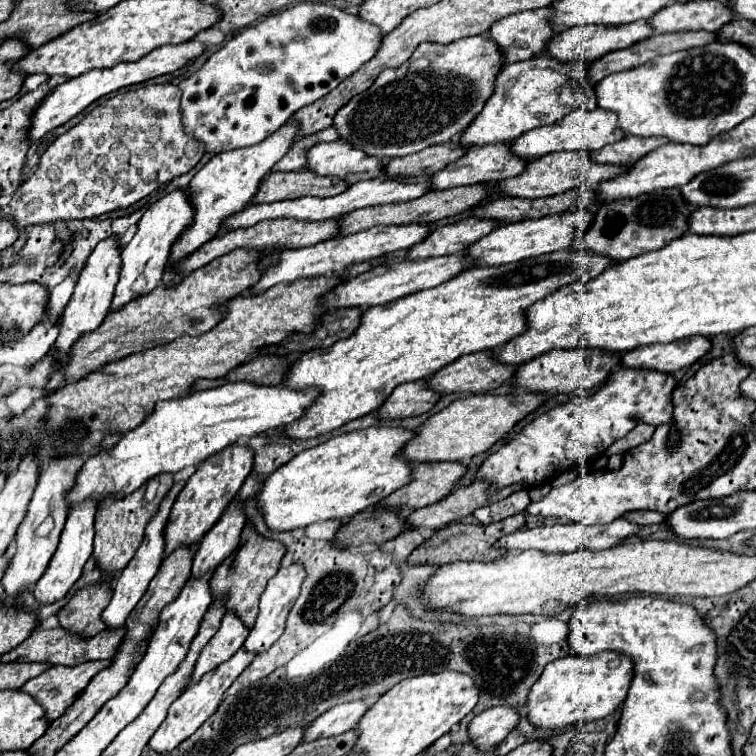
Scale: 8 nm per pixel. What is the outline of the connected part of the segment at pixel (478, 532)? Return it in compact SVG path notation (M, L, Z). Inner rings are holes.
M517 513L513 517L507 517L499 523L491 525L465 525L465 523L453 523L439 531L435 531L427 541L423 541L407 559L409 565L443 565L443 563L455 563L455 561L493 561L501 557L505 551L493 549L493 543L501 539L503 535L509 535L525 525L525 515Z

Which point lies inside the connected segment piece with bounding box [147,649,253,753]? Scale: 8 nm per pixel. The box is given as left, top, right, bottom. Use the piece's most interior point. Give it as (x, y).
(188, 713)

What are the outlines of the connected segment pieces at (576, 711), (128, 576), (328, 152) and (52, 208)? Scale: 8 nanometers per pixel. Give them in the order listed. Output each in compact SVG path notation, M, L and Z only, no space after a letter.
M597 653L591 657L569 655L551 661L529 691L527 719L533 727L561 729L577 721L597 721L611 715L623 701L633 677L631 659L617 653Z
M175 483L173 489L167 493L165 501L161 503L159 513L153 517L153 521L151 521L151 523L147 525L147 529L145 529L145 539L143 539L141 547L137 549L137 553L135 553L135 557L129 561L129 565L127 565L127 567L121 571L121 575L117 577L117 583L115 583L115 587L113 587L113 599L111 599L111 603L107 605L107 609L103 611L103 615L101 615L101 621L107 625L107 627L105 627L107 631L115 631L115 629L121 629L121 627L125 625L129 613L131 613L133 607L139 603L139 599L145 595L149 581L155 577L155 573L157 573L157 569L159 569L159 565L161 565L163 547L165 547L163 527L165 527L165 523L167 523L167 519L169 519L171 505L173 505L173 501L175 501L175 497L177 497L177 493L181 491L183 485L185 485L185 483Z
M343 139L331 143L317 143L307 151L305 169L315 175L331 175L343 179L347 185L373 179L381 173L383 161L349 147Z
M163 83L117 93L115 97L105 99L101 105L91 109L83 117L83 121L79 121L67 133L59 135L45 149L39 159L37 171L13 193L9 207L15 211L15 223L19 227L27 227L73 219L93 219L103 213L129 207L153 193L163 183L169 183L173 177L179 177L193 169L203 157L205 149L201 141L183 131L179 99L179 87Z

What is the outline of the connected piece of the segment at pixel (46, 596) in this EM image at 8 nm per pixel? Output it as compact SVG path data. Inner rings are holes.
M91 499L69 511L65 529L61 533L59 547L57 547L53 559L49 561L49 567L47 567L45 575L35 583L35 589L33 589L33 595L39 603L49 605L49 603L61 601L67 595L67 591L73 587L73 583L81 577L83 565L87 563L87 559L93 553L93 519L95 519L95 511L97 511L97 507L93 505Z

